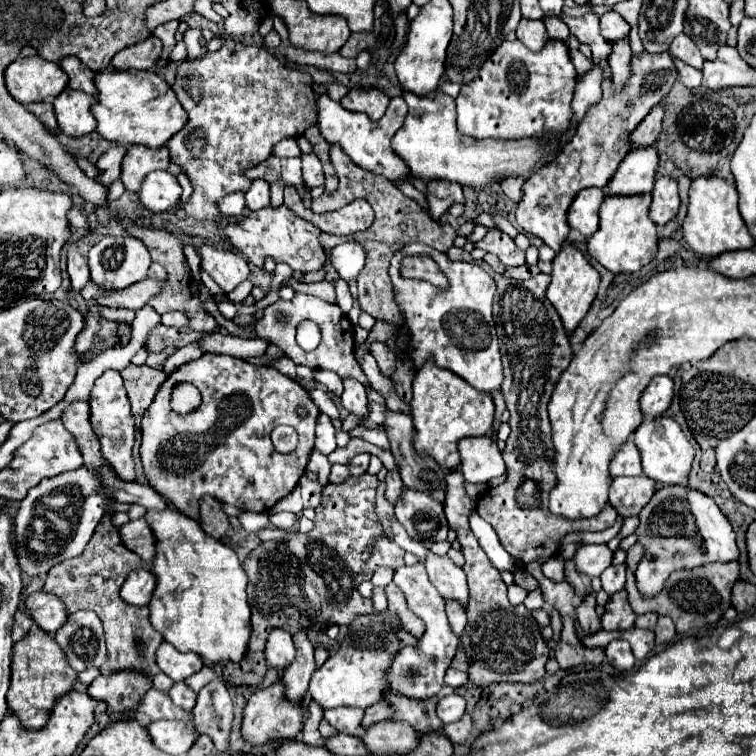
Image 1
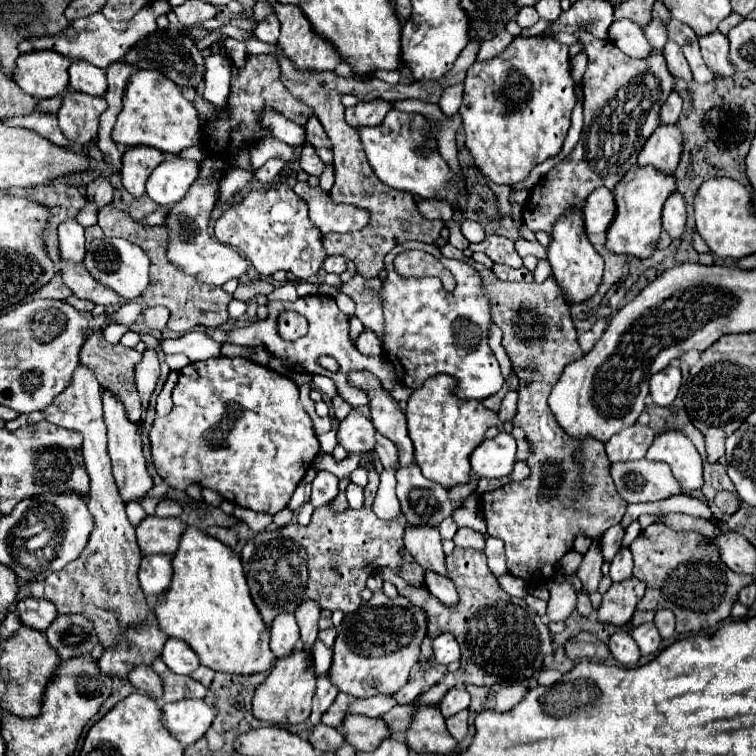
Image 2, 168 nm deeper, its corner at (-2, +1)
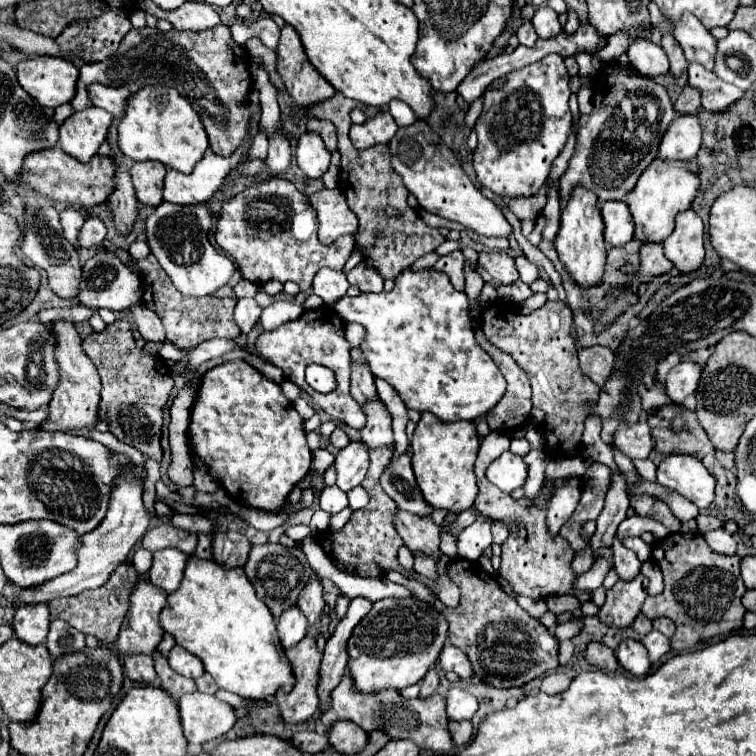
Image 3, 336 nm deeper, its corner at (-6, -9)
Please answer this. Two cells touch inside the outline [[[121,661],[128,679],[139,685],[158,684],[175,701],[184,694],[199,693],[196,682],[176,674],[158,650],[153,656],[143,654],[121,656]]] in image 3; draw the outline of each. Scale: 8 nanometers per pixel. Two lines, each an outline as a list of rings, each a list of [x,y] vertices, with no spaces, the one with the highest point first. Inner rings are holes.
[[[155,651],[153,656],[154,668],[158,679],[158,685],[164,692],[167,692],[170,698],[178,701],[184,694],[199,693],[196,682],[192,679],[180,677],[176,674],[163,658],[159,651]]]
[[[137,654],[121,656],[124,673],[128,679],[139,685],[158,684],[152,656]]]

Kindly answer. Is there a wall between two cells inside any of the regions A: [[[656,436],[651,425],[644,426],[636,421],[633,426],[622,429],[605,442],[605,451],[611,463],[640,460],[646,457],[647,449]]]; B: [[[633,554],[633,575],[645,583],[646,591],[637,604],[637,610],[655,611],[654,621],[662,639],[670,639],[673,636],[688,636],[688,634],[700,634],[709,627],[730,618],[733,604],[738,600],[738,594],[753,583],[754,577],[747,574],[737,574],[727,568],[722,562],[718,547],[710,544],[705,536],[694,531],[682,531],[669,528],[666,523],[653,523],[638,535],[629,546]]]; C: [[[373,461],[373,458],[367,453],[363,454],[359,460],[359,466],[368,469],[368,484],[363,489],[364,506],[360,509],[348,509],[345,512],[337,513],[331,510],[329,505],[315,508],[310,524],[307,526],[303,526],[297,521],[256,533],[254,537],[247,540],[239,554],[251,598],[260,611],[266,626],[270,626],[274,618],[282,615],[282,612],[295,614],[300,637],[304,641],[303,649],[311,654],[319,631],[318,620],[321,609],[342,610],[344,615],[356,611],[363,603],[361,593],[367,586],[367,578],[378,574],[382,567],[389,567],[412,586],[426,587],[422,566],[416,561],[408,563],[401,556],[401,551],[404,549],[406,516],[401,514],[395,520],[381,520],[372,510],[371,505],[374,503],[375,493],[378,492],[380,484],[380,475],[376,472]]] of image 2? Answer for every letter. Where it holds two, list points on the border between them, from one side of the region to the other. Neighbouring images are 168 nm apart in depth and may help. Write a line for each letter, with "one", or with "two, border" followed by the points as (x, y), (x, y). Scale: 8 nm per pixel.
A: one
B: two, border (655, 611), (660, 608), (667, 608), (673, 613), (674, 632), (676, 635)
C: two, border (320, 609), (313, 599), (305, 599), (293, 613)

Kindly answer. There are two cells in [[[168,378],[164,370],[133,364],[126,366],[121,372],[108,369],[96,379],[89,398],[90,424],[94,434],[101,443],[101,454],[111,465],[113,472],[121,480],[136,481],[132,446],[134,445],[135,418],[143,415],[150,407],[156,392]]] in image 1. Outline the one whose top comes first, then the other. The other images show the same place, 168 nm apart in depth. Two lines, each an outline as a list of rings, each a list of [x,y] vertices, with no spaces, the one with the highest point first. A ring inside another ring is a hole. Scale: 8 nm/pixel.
[[[129,364],[121,371],[121,377],[124,379],[132,414],[140,417],[152,404],[160,384],[168,378],[168,374],[148,365],[136,367]]]
[[[108,369],[96,379],[89,398],[89,408],[91,412],[90,424],[99,443],[101,443],[101,454],[121,480],[136,481],[135,462],[132,459],[135,418],[120,371]]]

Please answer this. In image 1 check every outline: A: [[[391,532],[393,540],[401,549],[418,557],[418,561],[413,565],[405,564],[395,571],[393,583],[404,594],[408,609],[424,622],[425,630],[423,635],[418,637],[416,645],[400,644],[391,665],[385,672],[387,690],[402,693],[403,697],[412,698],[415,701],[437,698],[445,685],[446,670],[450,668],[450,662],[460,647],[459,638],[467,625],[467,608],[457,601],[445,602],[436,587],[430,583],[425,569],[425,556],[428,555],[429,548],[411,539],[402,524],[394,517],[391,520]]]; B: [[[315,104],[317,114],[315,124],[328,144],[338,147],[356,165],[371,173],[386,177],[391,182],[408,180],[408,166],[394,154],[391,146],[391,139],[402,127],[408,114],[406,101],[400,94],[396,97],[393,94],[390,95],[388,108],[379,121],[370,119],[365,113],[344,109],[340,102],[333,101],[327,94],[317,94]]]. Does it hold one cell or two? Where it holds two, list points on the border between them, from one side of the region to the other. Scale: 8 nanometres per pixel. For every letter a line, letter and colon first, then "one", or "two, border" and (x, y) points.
A: two, border (445, 602), (444, 608), (447, 621), (451, 630), (458, 638)
B: one

